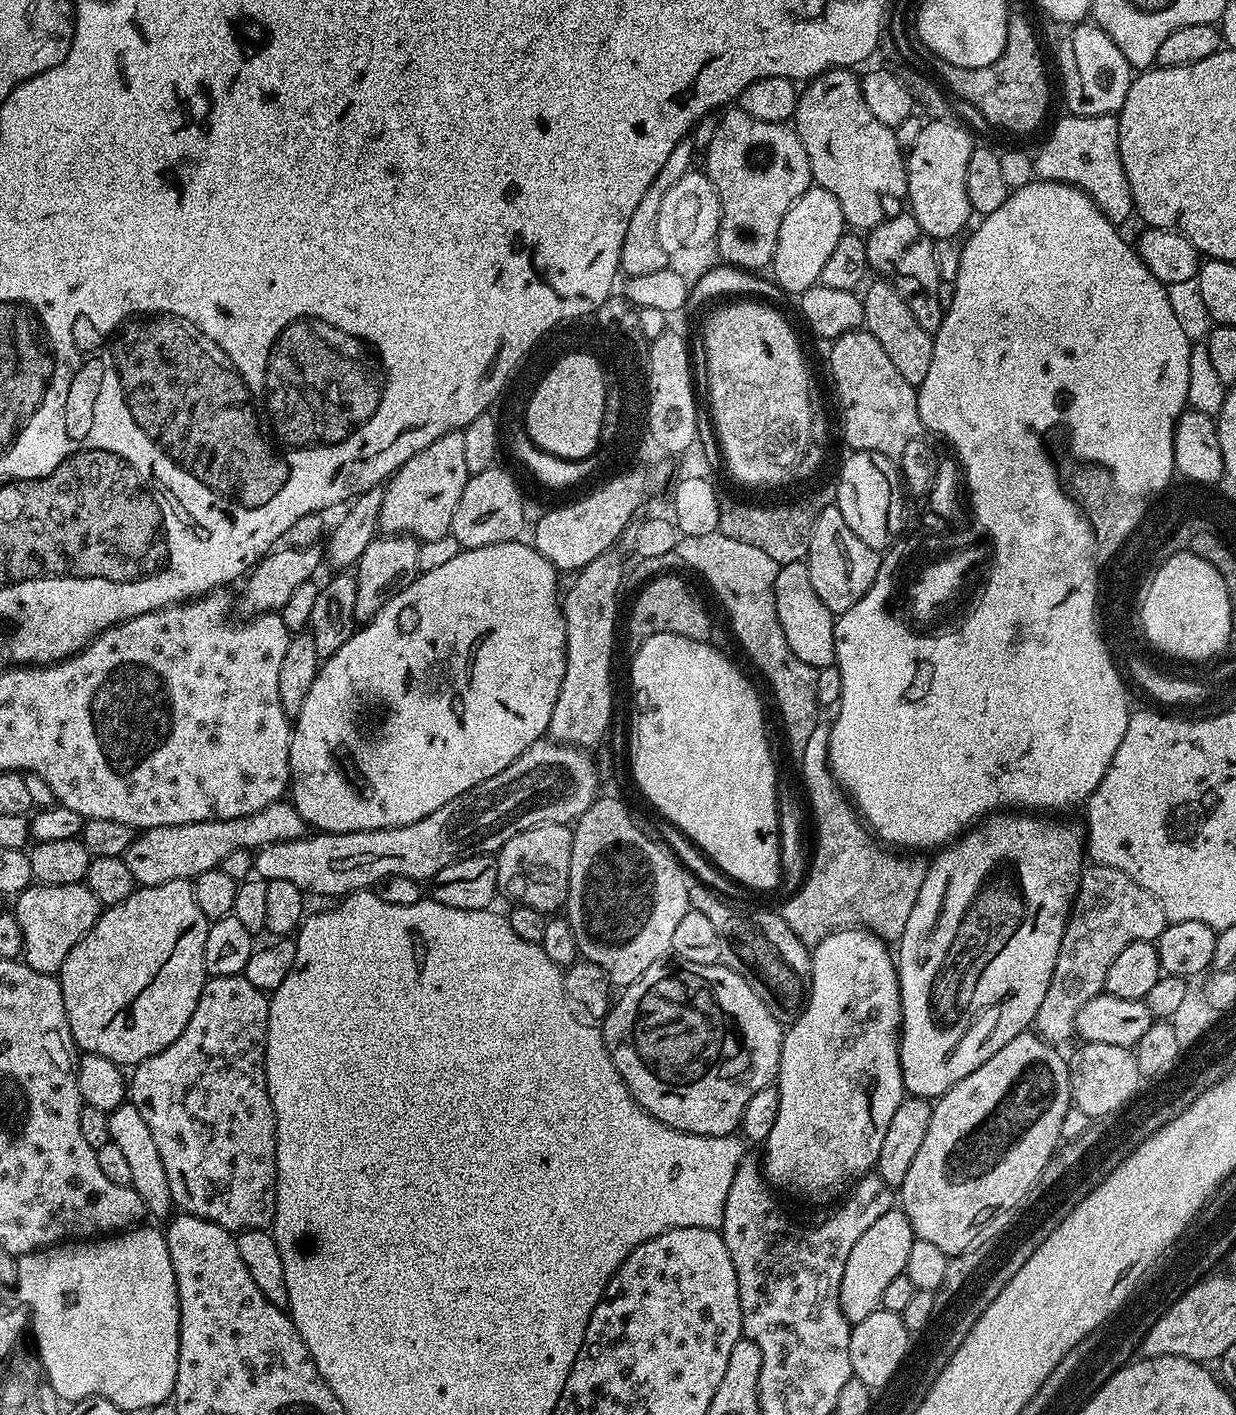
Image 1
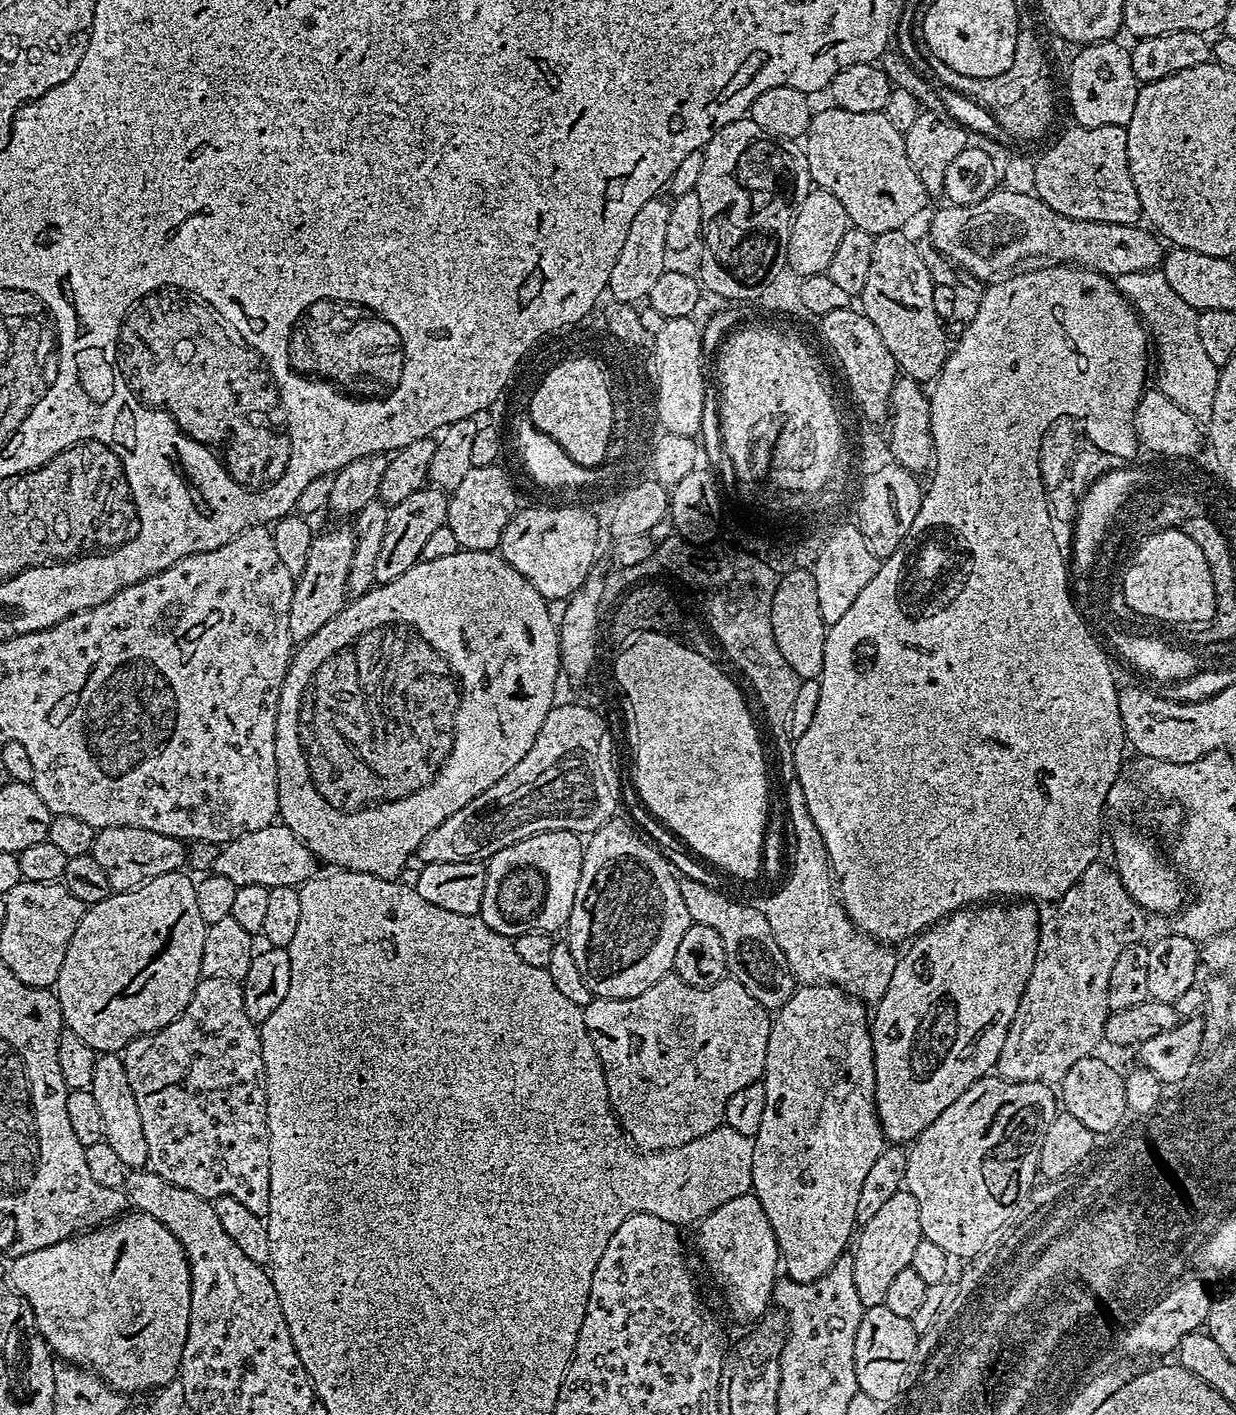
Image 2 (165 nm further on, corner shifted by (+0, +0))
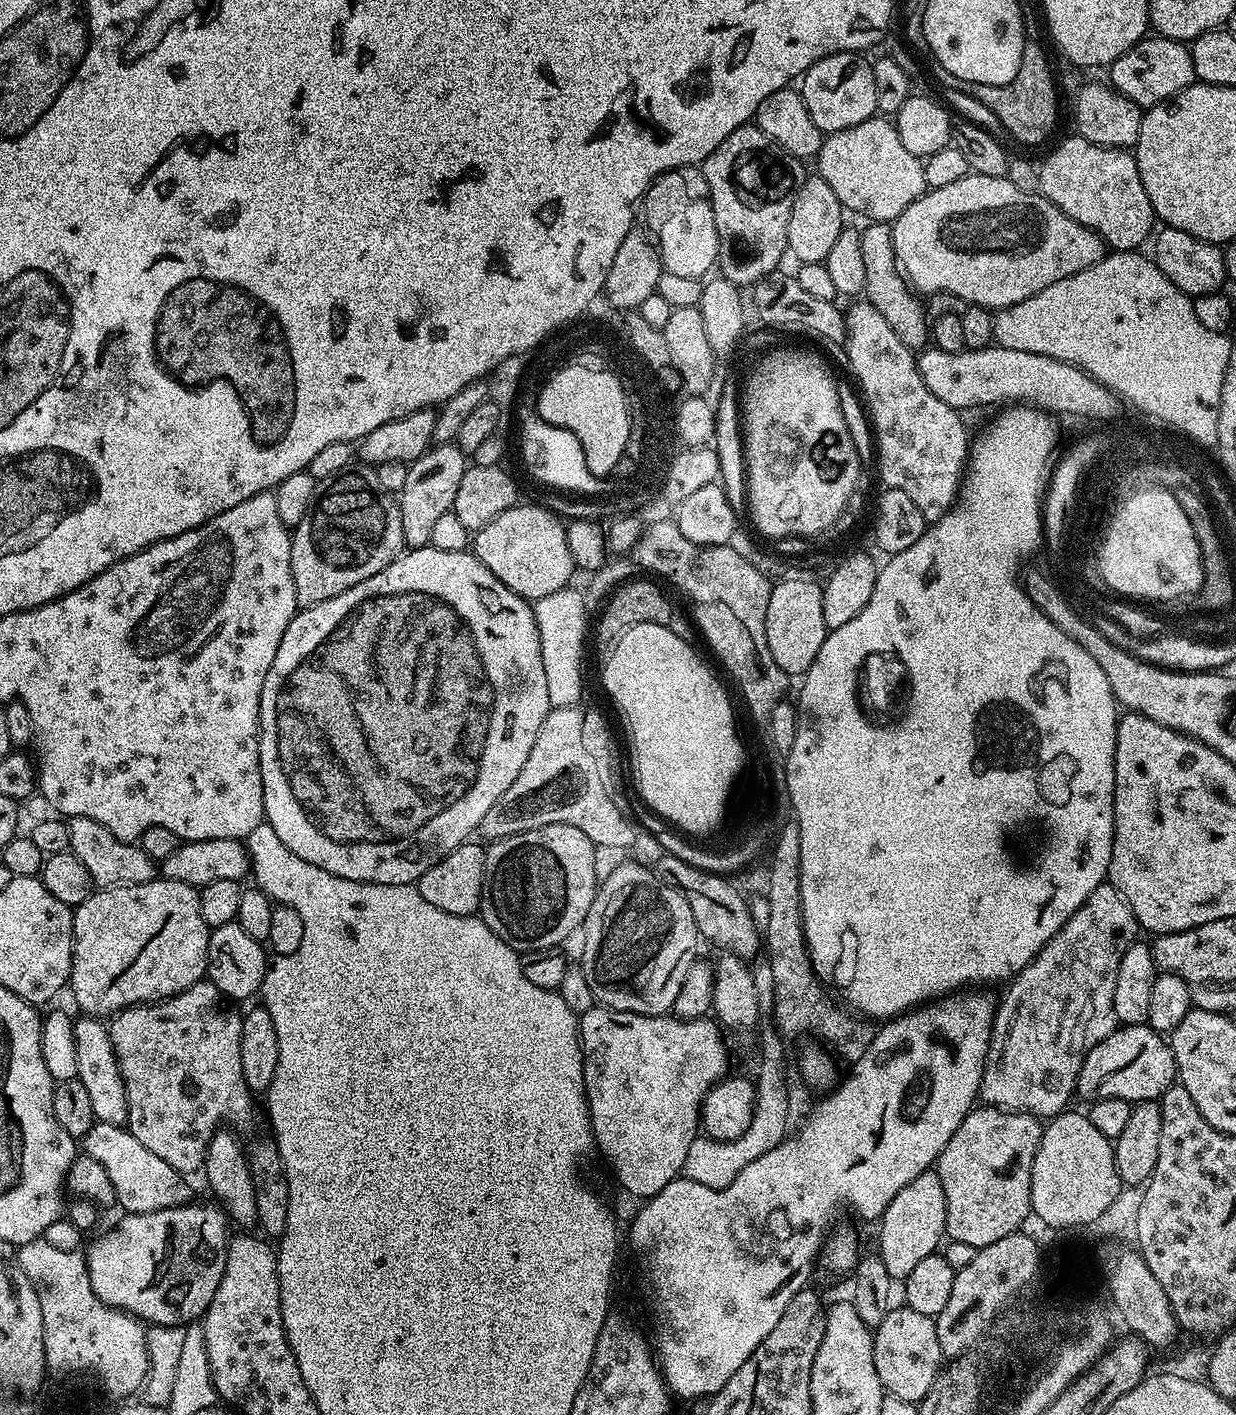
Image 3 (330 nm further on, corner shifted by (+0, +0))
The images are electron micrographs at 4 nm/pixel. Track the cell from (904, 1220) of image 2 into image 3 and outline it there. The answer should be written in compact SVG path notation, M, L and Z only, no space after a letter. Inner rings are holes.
M929 1170L918 1174L914 1182L902 1186L902 1190L894 1194L894 1202L886 1206L883 1216L878 1221L878 1254L893 1281L903 1281L904 1277L910 1274L910 1270L914 1270L914 1266L922 1262L922 1258L933 1255L941 1247L946 1236L945 1222L946 1190L942 1190L942 1178L936 1171Z

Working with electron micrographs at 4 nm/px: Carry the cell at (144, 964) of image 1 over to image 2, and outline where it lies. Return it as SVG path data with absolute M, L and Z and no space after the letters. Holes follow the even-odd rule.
M183 871L171 872L170 874L162 874L162 878L154 878L154 882L146 882L141 888L135 888L133 892L113 892L107 896L102 902L97 904L89 904L85 907L82 914L82 922L78 922L78 930L74 930L74 938L70 938L70 946L66 950L66 958L62 962L62 970L58 970L58 978L54 985L54 991L58 998L58 1006L62 1010L62 1018L64 1019L64 1027L69 1032L78 1034L78 1038L82 1038L82 1042L86 1042L86 1046L90 1046L98 1054L120 1054L128 1047L130 1042L134 1042L140 1036L149 1036L152 1032L162 1030L170 1022L174 1022L186 1010L186 1006L190 1002L190 998L194 994L194 990L201 982L200 967L202 966L202 942L206 942L206 930L208 925L202 922L202 913L198 910L198 894L196 893L196 880L191 875L184 876Z

